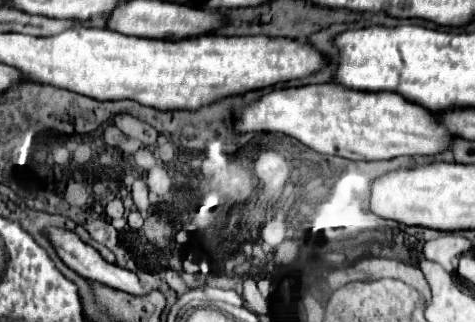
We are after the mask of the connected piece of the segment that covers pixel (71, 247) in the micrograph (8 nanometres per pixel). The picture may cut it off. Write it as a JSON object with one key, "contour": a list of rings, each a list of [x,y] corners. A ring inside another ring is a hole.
{"contour":[[[49,228],[47,230],[59,258],[77,274],[81,274],[83,278],[91,280],[91,282],[99,282],[105,284],[109,288],[117,288],[135,296],[143,296],[147,294],[147,290],[141,286],[139,278],[117,266],[117,264],[109,264],[101,258],[101,254],[87,246],[85,242],[81,242],[77,238],[77,234],[69,232],[69,230],[59,230],[59,228]]]}

